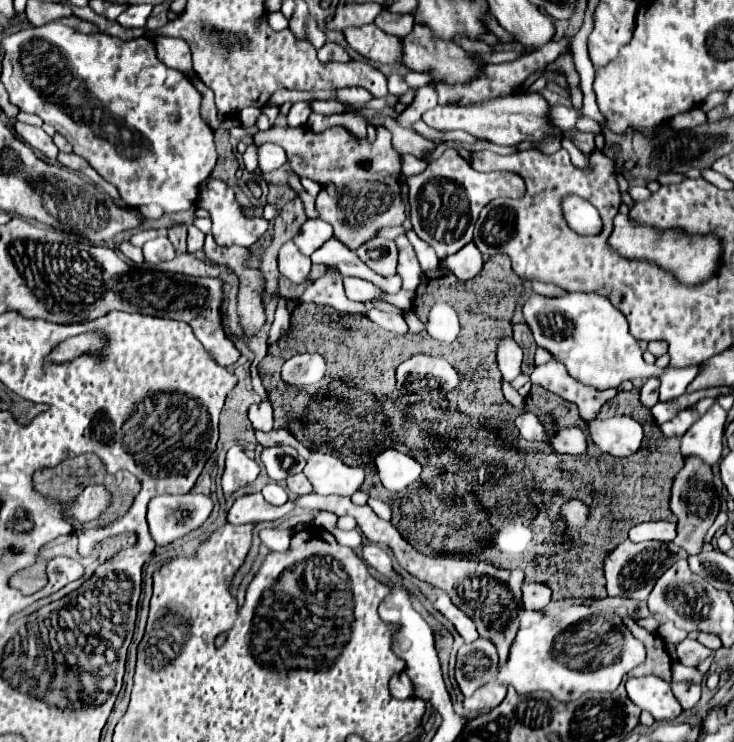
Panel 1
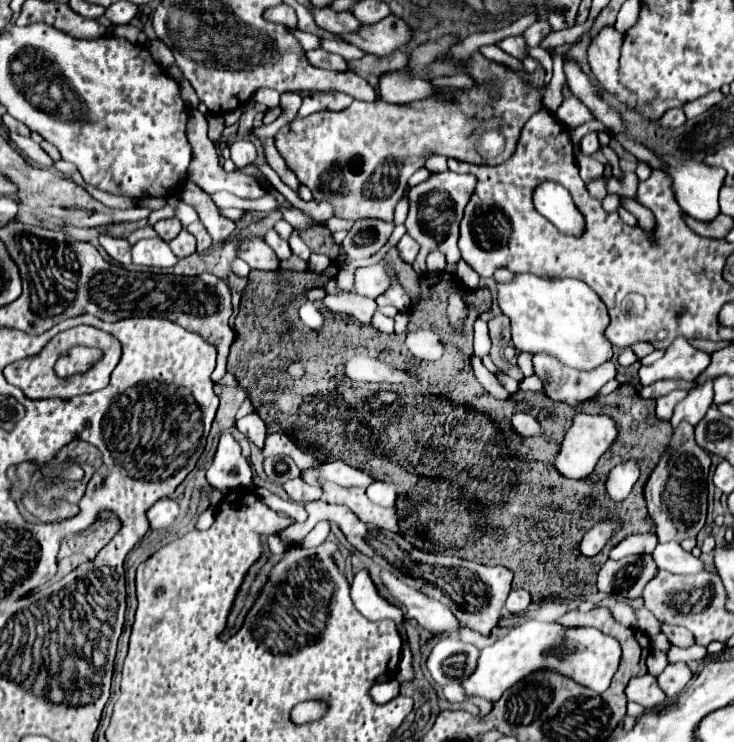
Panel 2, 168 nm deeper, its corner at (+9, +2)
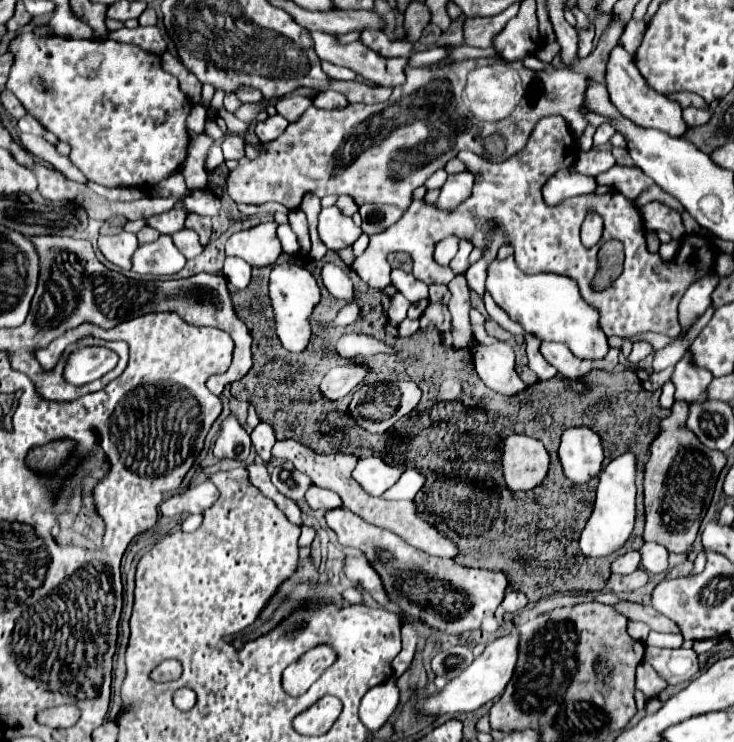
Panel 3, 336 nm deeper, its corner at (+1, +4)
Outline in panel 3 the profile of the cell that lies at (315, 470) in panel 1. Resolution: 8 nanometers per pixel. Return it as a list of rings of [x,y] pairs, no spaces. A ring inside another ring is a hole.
[[[367,457],[361,459],[353,471],[355,481],[369,493],[369,495],[383,495],[391,485],[397,483],[403,469],[387,465],[381,457]]]

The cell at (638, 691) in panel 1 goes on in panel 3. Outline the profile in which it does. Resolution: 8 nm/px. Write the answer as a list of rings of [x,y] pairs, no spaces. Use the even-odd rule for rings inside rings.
[[[641,663],[637,665],[637,677],[635,677],[635,685],[637,689],[641,689],[645,693],[645,697],[657,697],[665,687],[665,679],[661,679],[661,675],[657,675],[657,671],[653,671],[653,667],[649,667],[649,663]]]

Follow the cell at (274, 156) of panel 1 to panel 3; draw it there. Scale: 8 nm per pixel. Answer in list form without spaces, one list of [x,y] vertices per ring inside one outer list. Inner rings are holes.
[[[227,135],[221,149],[223,149],[223,157],[225,159],[241,159],[243,157],[243,137],[241,135]]]

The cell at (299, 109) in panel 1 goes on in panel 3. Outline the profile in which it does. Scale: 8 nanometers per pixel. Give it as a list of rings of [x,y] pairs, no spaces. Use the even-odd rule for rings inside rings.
[[[271,113],[265,121],[259,121],[255,127],[255,135],[259,137],[261,143],[269,143],[273,139],[277,139],[285,129],[287,129],[287,119],[281,117],[279,113]]]

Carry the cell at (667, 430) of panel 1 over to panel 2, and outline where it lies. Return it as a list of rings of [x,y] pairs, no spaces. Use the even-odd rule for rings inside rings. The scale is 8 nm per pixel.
[[[673,391],[665,397],[659,397],[657,399],[657,419],[659,421],[671,421],[677,401],[683,401],[683,399],[685,399],[685,391]]]

